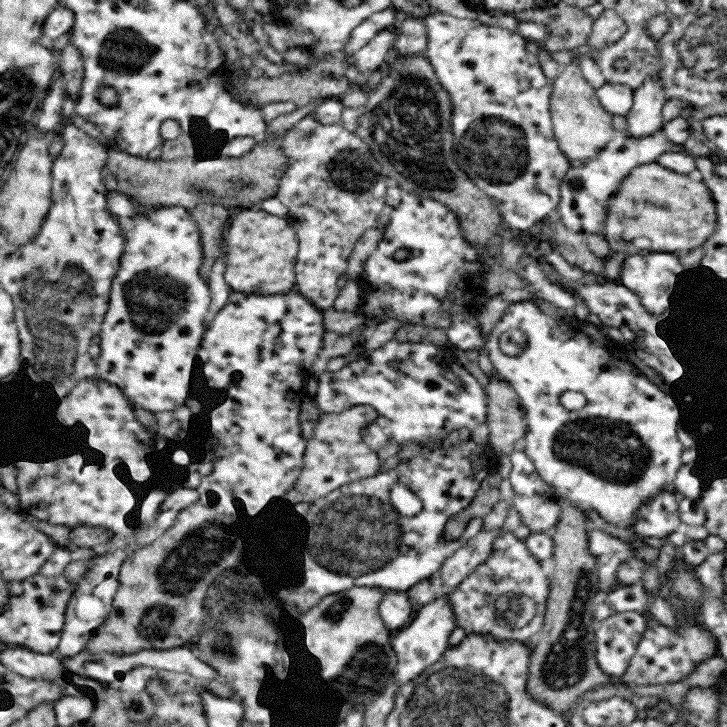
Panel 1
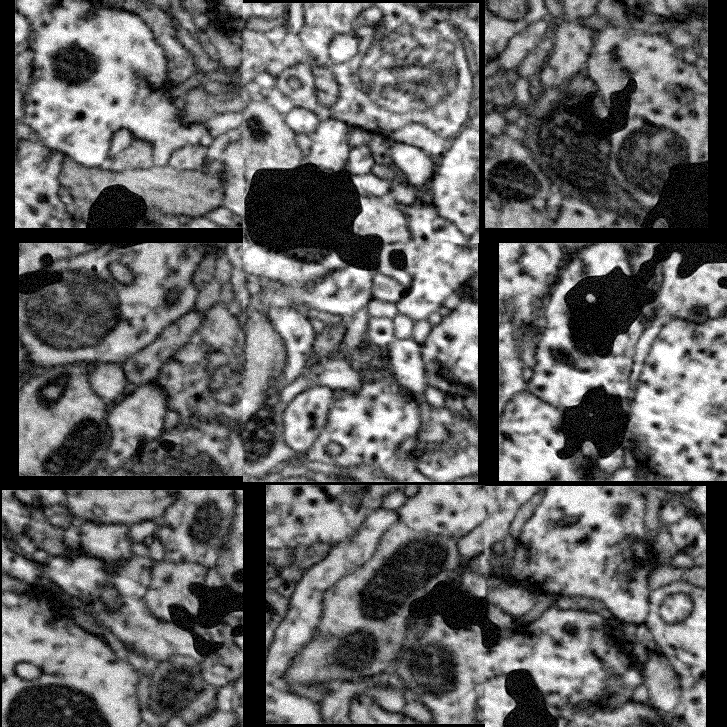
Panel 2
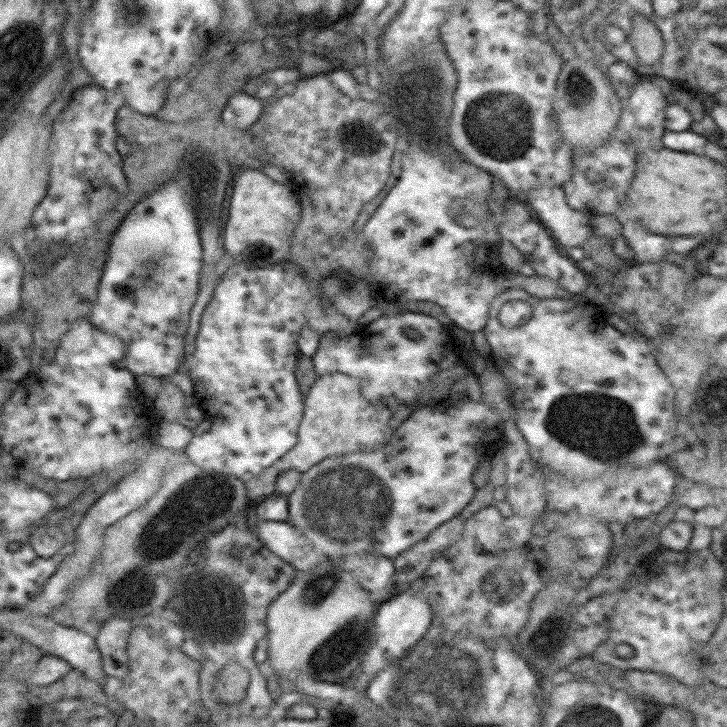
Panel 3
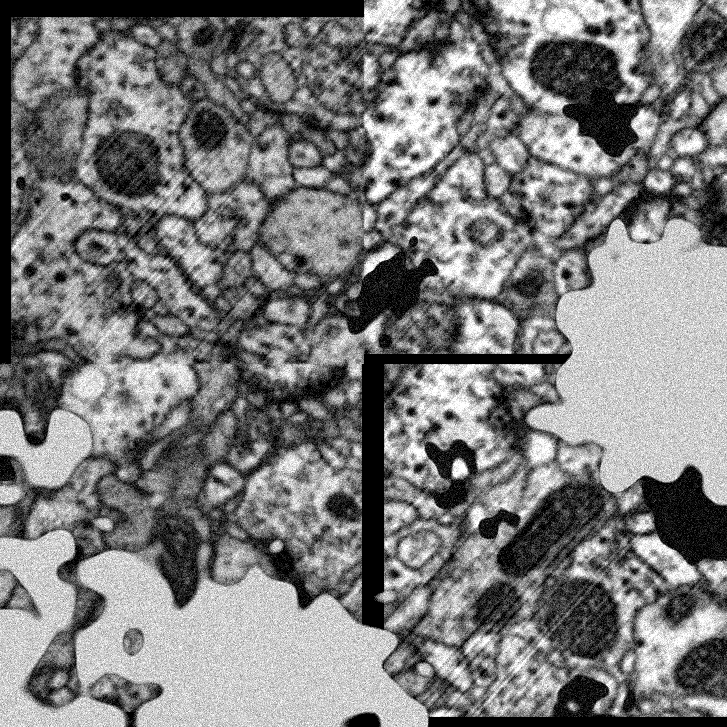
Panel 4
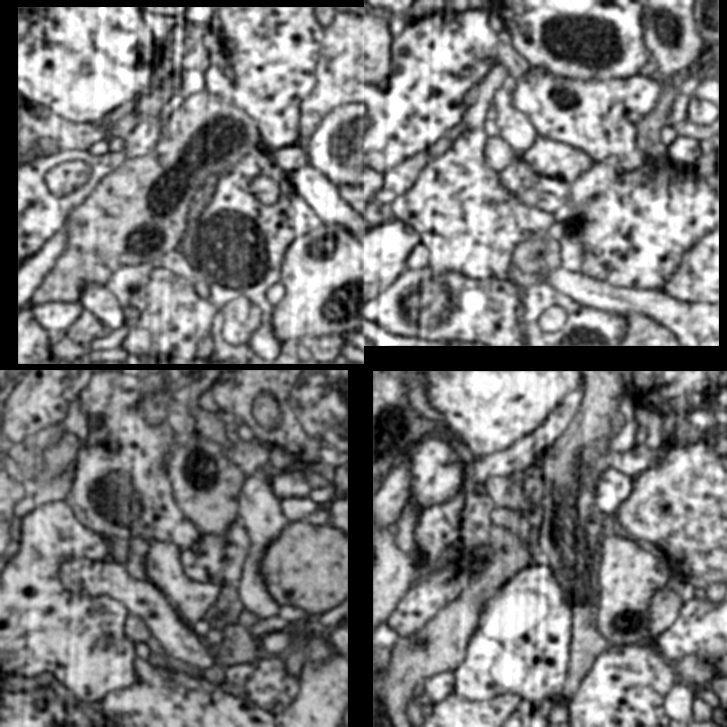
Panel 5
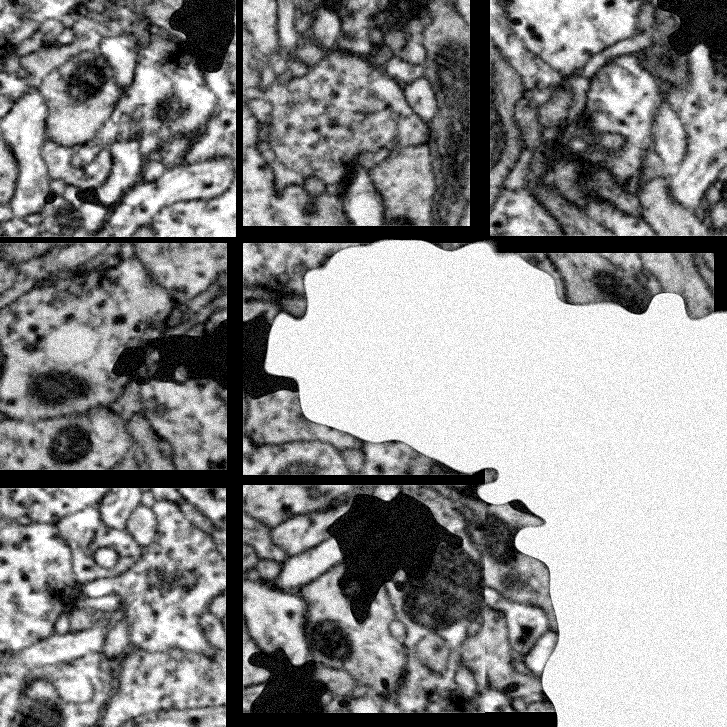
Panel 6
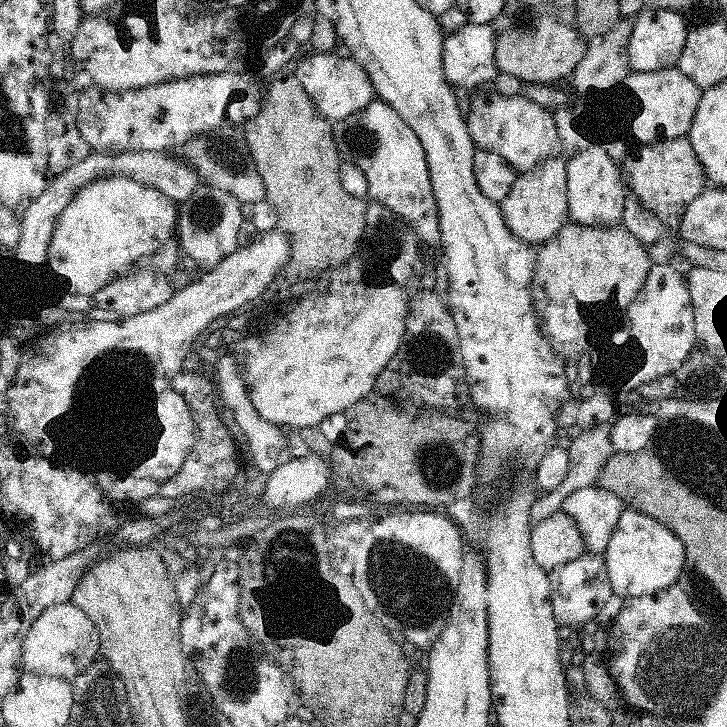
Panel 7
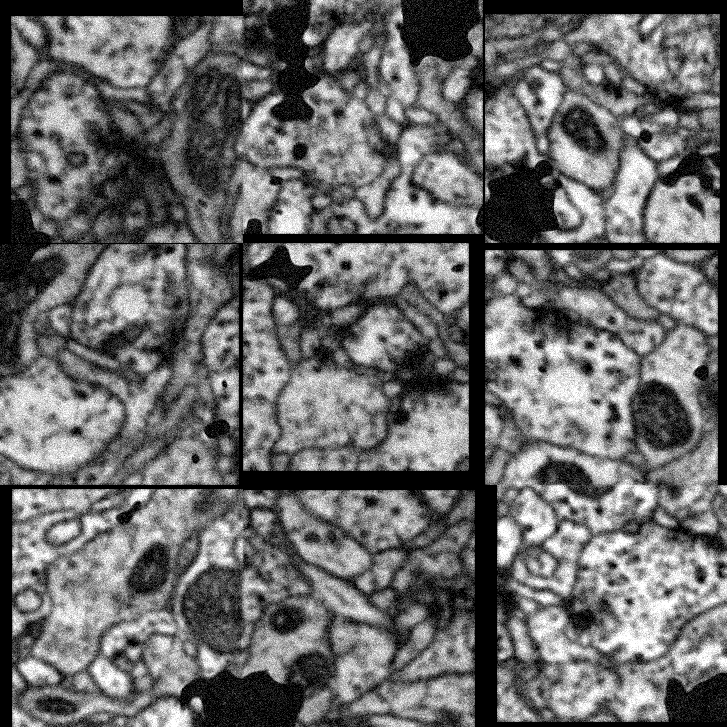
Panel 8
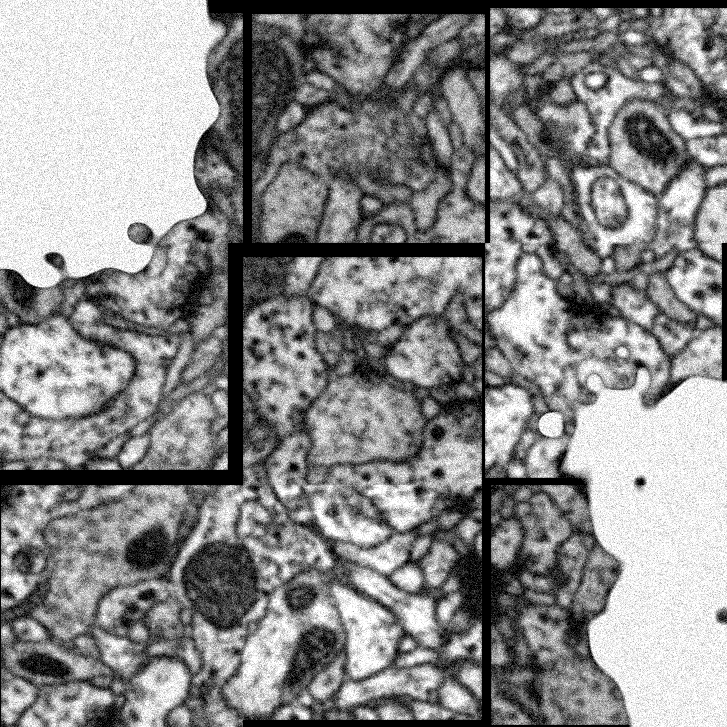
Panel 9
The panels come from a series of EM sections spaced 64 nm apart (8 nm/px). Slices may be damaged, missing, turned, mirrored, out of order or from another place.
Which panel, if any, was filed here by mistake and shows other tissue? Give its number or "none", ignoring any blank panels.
7

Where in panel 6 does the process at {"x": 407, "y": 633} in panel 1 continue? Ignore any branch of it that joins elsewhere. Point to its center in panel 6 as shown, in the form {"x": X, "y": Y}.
{"x": 274, "y": 621}

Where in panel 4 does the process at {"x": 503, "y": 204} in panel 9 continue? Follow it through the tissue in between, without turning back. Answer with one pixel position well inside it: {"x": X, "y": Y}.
{"x": 39, "y": 289}

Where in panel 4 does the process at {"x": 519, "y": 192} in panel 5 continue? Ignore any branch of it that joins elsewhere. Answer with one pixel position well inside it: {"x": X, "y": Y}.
{"x": 546, "y": 198}

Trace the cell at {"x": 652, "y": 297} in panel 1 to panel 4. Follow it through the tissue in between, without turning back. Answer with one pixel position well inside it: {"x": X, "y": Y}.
{"x": 266, "y": 268}

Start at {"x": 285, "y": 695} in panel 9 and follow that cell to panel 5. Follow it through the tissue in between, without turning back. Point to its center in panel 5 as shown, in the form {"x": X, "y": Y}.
{"x": 330, "y": 279}

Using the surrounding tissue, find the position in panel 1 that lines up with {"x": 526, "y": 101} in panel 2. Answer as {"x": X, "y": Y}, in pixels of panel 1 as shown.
{"x": 366, "y": 91}

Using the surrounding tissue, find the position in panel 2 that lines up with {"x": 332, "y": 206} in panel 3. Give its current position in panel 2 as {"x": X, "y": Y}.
{"x": 488, "y": 507}

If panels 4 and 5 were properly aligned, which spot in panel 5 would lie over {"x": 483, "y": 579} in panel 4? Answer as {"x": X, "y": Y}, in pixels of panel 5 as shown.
{"x": 132, "y": 211}

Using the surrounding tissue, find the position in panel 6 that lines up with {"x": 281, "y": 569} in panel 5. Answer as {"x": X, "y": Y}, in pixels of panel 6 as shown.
{"x": 4, "y": 171}

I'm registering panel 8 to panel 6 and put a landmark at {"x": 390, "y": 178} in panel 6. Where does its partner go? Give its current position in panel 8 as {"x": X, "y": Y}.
{"x": 264, "y": 193}

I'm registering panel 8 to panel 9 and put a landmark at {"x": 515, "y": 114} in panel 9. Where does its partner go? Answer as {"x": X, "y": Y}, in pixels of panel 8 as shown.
{"x": 461, "y": 102}

